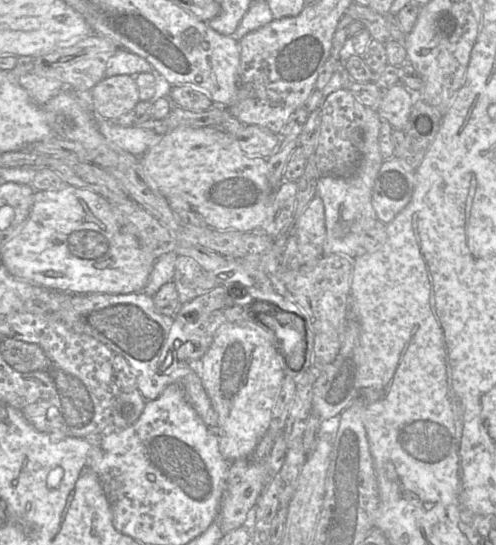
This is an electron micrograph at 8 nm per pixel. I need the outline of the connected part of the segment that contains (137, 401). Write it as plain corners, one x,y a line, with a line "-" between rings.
138,389
121,391
113,407
110,430
123,430
133,425
142,414
145,404
146,400

